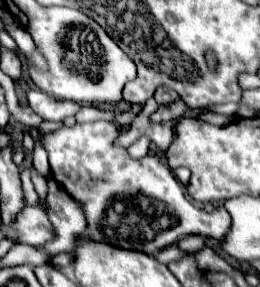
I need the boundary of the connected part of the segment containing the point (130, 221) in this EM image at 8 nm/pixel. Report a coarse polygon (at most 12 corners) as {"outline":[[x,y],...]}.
{"outline":[[112,121],[34,141],[82,203],[92,239],[152,255],[224,241],[156,157],[130,159]]}

